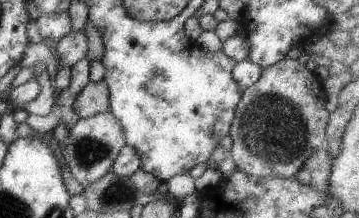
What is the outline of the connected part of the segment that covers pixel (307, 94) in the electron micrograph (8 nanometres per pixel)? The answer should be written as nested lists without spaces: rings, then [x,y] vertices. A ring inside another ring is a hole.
[[[286,57],[280,59],[264,68],[259,79],[251,87],[244,89],[230,125],[233,142],[228,156],[234,161],[237,170],[254,178],[293,177],[313,150],[326,144],[326,127],[331,112],[331,100],[315,71],[308,70],[305,64],[297,60]]]

